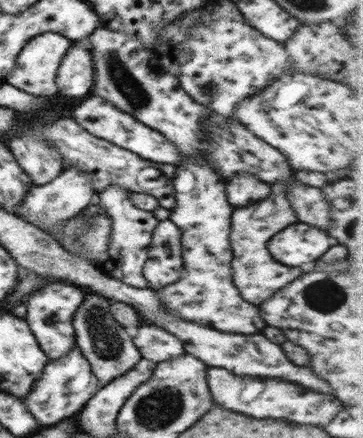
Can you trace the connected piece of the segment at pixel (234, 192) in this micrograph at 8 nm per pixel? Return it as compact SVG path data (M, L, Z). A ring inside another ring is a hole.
M236 174L226 182L226 196L234 207L248 207L264 197L268 197L270 187L252 174Z

